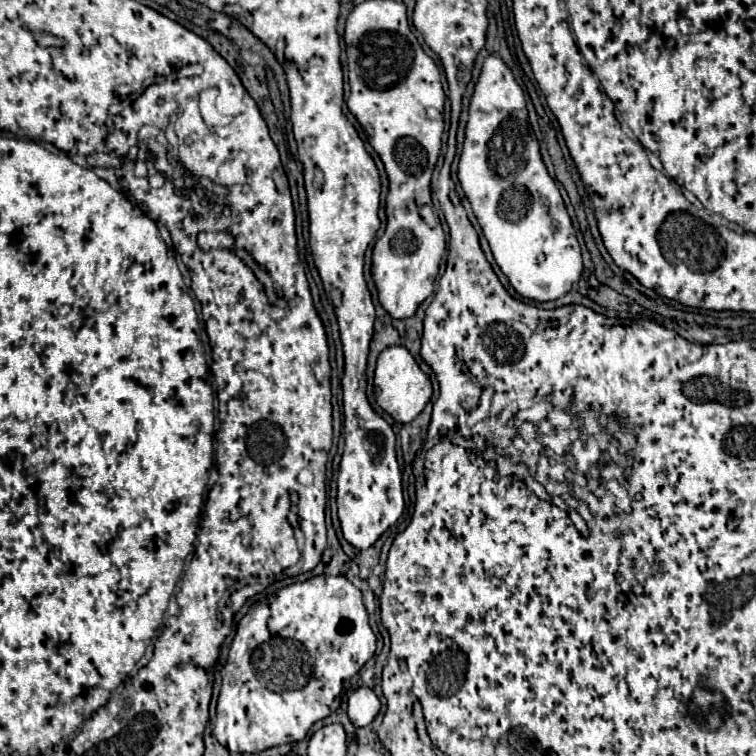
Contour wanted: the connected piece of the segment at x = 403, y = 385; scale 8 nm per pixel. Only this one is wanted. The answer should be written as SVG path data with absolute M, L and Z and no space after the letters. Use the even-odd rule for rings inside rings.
M389 346L377 358L375 368L375 400L377 404L395 420L395 422L411 422L415 420L425 404L431 398L431 382L427 374L421 372L415 358L409 354L405 346Z

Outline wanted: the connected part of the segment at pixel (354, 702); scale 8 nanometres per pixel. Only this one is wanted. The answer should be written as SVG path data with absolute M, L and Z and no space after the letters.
M357 688L351 696L349 696L349 706L347 706L347 716L355 726L367 726L373 722L373 718L377 716L381 708L379 698L375 696L375 692L371 688Z

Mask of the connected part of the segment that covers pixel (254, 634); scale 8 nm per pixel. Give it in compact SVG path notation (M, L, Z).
M315 576L281 588L269 602L253 604L237 626L229 660L221 670L223 686L217 700L213 734L230 752L247 754L303 740L317 720L327 718L339 708L345 680L353 678L375 654L375 644L377 638L369 626L361 590L345 576Z

